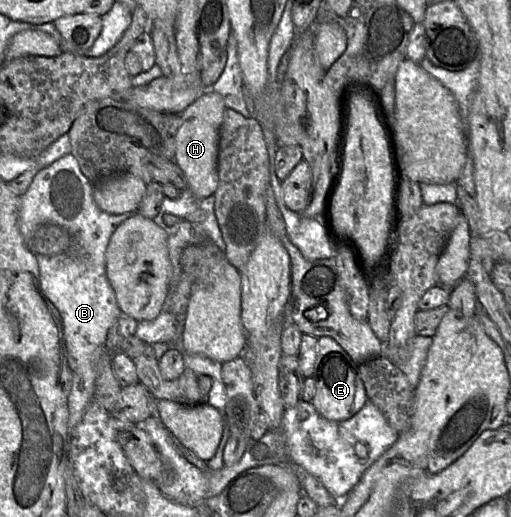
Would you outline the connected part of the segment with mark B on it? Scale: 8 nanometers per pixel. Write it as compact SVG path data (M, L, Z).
M71 154L40 169L19 199L19 229L27 244L37 228L47 223L66 228L81 244L80 250L66 254L36 255L43 293L61 321L72 374L68 435L80 423L93 400L97 361L105 350L109 329L123 315L106 276L105 252L115 229L133 214L113 215L99 209L93 199L93 184L81 172Z

